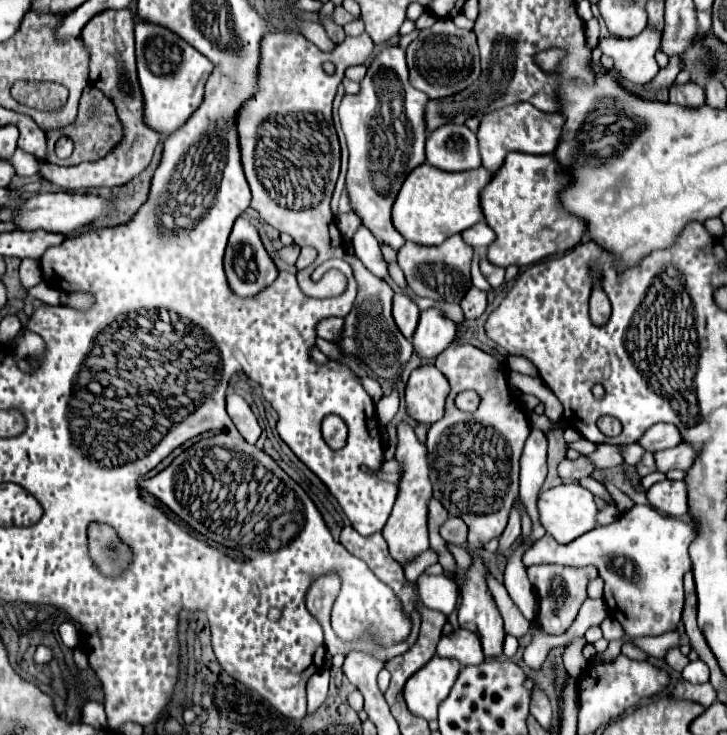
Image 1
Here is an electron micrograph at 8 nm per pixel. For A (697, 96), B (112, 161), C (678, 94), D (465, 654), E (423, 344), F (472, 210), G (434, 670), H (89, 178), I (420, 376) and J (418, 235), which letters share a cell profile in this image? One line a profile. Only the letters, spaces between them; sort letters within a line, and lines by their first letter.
A C
B H
D
E
F J
G
I

